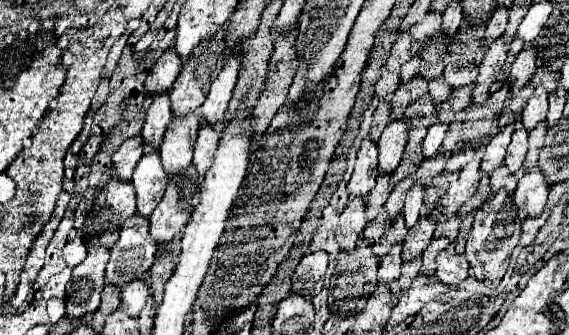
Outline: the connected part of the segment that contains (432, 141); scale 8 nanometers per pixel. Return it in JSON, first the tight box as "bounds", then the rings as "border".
{"bounds":[423,121,447,159],"border":[[[437,121],[435,125],[429,127],[429,131],[427,131],[425,139],[423,139],[423,157],[425,159],[431,159],[439,151],[439,145],[441,145],[445,133],[447,133],[447,123]]]}

